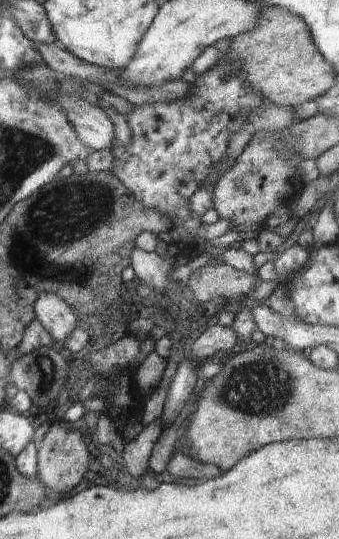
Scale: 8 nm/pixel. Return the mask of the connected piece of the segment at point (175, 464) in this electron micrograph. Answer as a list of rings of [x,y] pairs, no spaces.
[[[182,453],[170,455],[167,470],[178,479],[214,479],[220,477],[223,471],[212,464],[202,463],[194,457]]]

